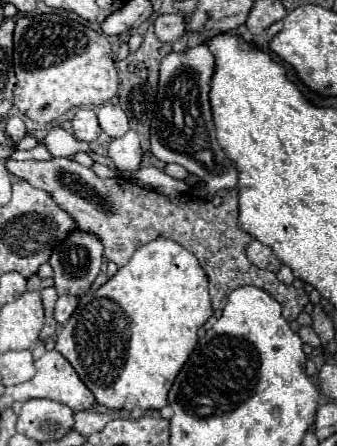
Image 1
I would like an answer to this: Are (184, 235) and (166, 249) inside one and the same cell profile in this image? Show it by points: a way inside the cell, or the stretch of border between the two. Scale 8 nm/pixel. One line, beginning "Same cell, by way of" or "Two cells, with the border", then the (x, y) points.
Two cells, with the border (129, 262), (134, 250), (137, 250), (141, 245), (146, 245), (158, 238), (169, 238), (193, 253), (201, 269), (204, 269), (204, 271)

